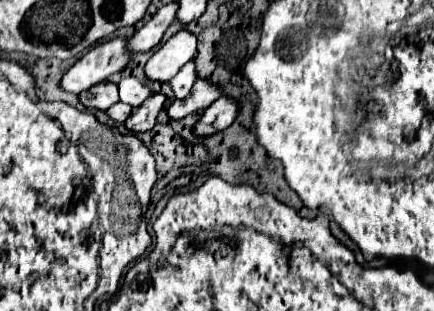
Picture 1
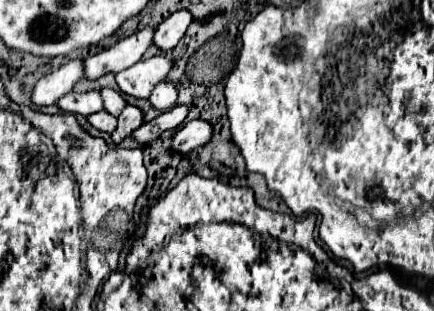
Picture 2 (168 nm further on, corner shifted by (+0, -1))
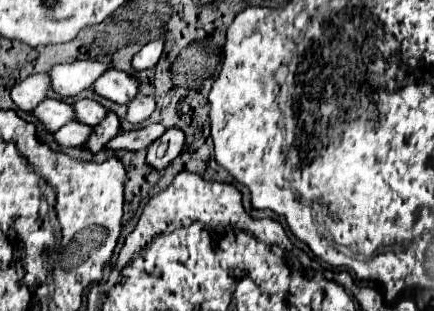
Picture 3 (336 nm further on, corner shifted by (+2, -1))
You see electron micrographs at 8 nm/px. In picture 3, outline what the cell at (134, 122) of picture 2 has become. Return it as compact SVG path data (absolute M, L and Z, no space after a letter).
M109 112L109 114L103 118L103 122L99 122L99 124L93 128L91 138L87 138L87 142L85 142L85 148L87 148L89 152L97 154L99 150L105 148L105 142L109 142L109 140L111 140L113 136L117 136L117 134L119 134L119 118L117 118L117 114Z

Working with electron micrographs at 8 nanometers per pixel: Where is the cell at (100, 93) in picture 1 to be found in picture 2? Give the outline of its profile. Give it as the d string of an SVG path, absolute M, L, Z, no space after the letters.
M91 90L91 92L83 92L83 94L69 92L63 98L59 98L57 106L69 114L81 114L81 116L89 116L93 112L103 110L99 90Z

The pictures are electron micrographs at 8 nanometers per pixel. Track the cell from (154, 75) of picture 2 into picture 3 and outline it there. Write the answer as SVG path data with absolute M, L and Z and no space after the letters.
M115 68L105 70L91 86L95 94L117 104L129 104L135 98L137 88L139 84L133 78L129 78L125 72L115 70Z

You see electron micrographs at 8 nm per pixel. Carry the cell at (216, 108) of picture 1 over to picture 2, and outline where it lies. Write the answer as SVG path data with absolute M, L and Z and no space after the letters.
M191 120L185 126L181 126L173 136L173 150L187 154L199 146L205 146L211 140L211 136L213 136L213 126L209 126L209 122Z

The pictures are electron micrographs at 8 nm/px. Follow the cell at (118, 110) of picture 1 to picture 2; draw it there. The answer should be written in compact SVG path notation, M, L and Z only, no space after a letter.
M105 110L91 114L87 120L89 120L91 126L95 126L95 128L99 128L103 132L113 132L117 128L117 118L113 114L105 112Z

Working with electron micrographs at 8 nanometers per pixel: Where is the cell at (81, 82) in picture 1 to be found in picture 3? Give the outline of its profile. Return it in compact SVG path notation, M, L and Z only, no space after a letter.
M31 74L23 82L15 84L11 88L11 100L17 104L19 110L31 112L41 100L45 100L45 94L49 90L49 76L47 74Z

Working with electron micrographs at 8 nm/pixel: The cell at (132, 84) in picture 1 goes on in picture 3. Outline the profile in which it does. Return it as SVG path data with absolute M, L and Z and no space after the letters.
M85 98L85 100L77 100L75 104L73 104L73 110L75 110L75 122L83 122L83 124L87 124L87 126L95 126L95 124L99 124L101 120L103 120L103 116L107 114L107 110L101 106L101 104L97 104L95 100L89 100L89 98Z

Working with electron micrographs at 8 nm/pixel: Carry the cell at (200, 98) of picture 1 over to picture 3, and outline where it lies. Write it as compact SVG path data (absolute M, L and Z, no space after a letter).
M147 124L147 126L139 128L139 130L117 134L111 142L107 142L105 148L111 148L111 150L131 150L131 152L143 150L151 142L155 142L163 132L165 132L165 128L161 124Z

